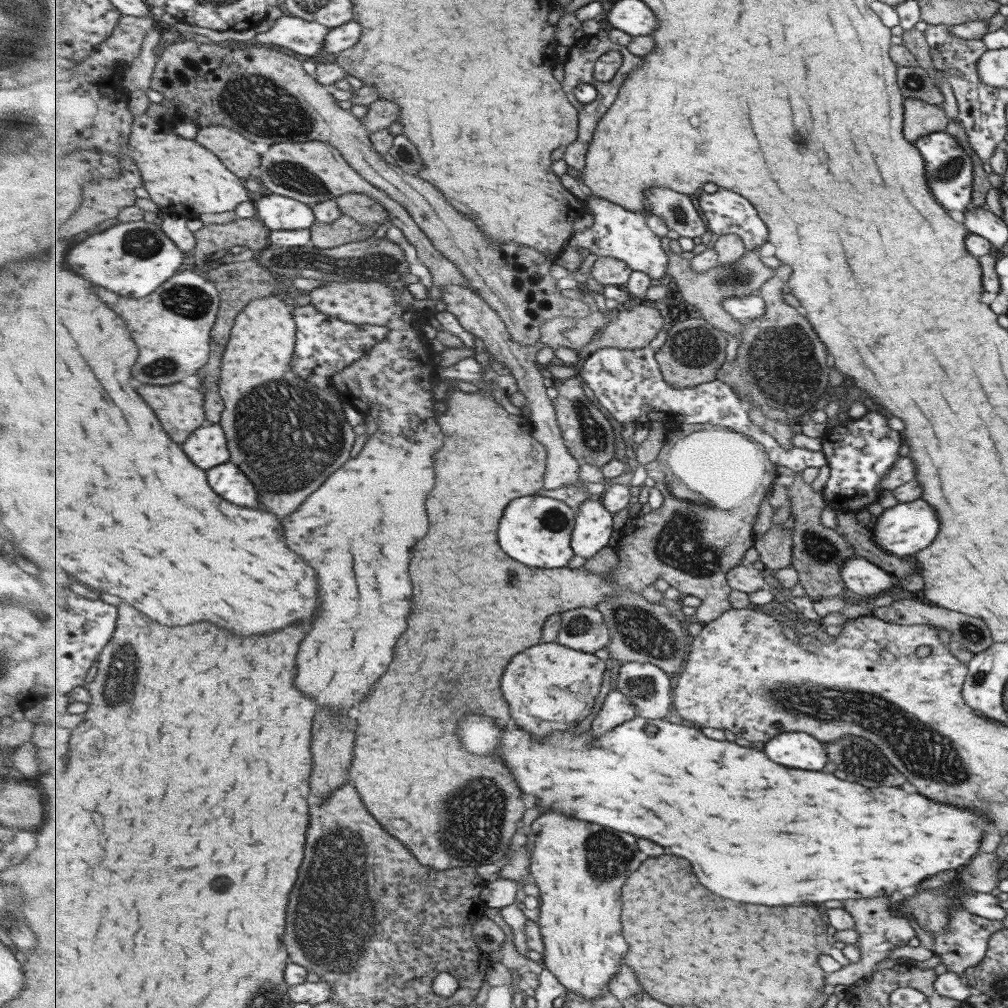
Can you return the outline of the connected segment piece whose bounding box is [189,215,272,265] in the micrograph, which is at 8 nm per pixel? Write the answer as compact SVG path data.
M257 215L236 218L222 225L208 224L195 232L196 247L190 261L203 265L223 258L231 246L262 250L272 230Z

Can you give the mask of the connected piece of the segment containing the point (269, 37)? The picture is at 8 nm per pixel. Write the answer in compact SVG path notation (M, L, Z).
M281 15L270 29L256 33L253 38L259 44L275 45L310 58L326 52L326 37L329 32L331 29L321 23Z

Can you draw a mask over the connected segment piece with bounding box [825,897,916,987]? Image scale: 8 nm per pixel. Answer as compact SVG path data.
M889 898L845 900L842 903L843 910L851 915L853 919L853 930L859 935L858 941L854 943L854 946L859 949L860 956L855 964L848 963L846 966L839 968L839 970L826 975L825 984L833 987L837 986L837 984L851 986L851 984L859 981L869 981L873 976L873 972L875 972L877 962L883 960L890 950L906 946L908 941L916 936L907 919L897 915L895 909L888 910L888 906L891 904Z

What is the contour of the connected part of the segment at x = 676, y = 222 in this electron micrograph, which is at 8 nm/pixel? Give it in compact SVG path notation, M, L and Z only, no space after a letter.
M657 188L645 191L649 201L647 214L655 214L665 220L665 224L679 236L685 238L701 238L709 232L705 220L697 212L693 200L687 194L673 190Z

